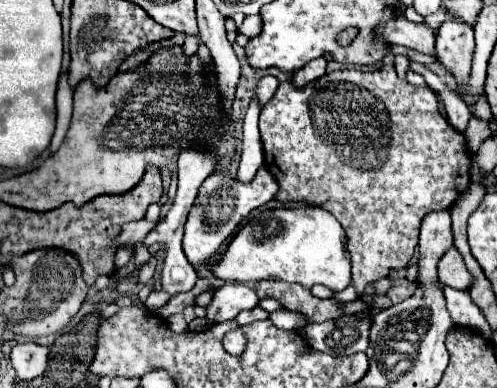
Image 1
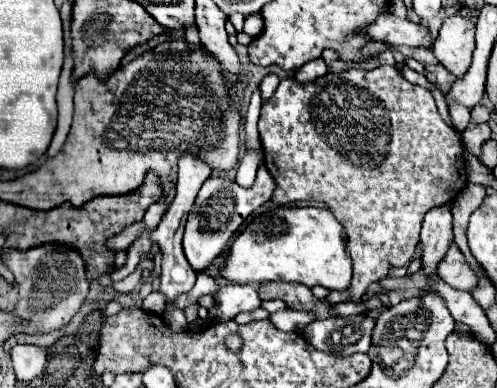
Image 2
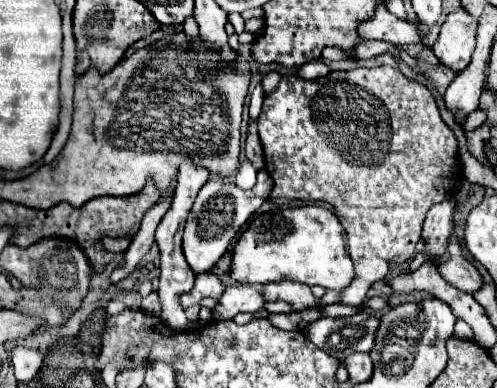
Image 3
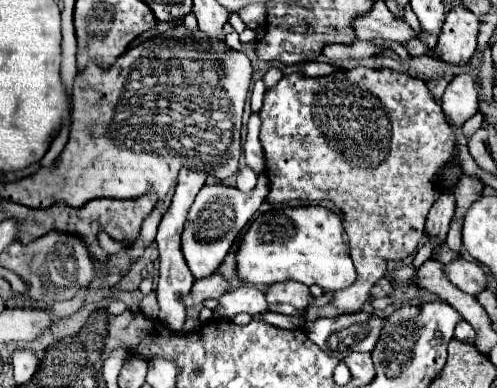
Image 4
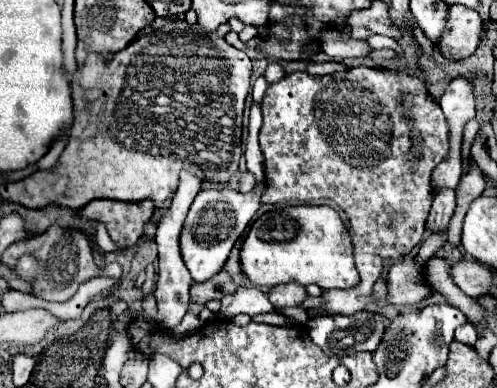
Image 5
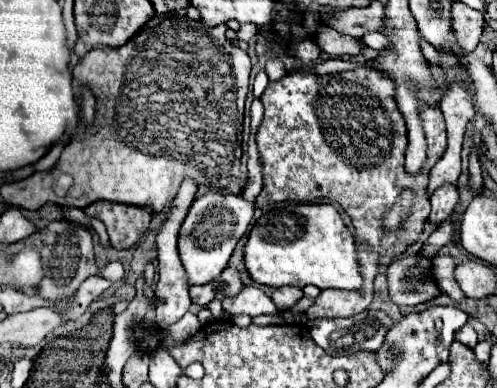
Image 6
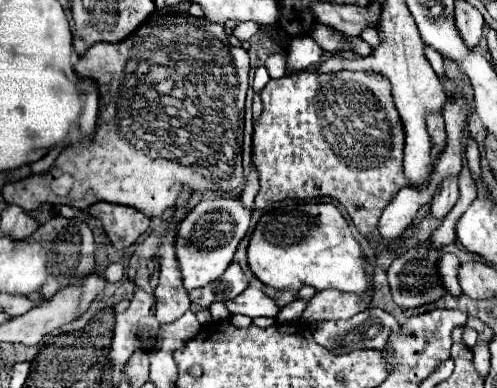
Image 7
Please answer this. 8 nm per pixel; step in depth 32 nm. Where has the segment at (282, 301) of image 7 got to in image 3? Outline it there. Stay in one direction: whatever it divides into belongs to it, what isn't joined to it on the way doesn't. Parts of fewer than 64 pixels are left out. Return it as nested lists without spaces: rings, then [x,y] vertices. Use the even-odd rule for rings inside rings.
[[[270,282],[262,286],[260,294],[264,296],[266,302],[284,300],[294,310],[306,310],[306,308],[322,310],[318,298],[310,292],[310,286],[304,286],[300,282]]]

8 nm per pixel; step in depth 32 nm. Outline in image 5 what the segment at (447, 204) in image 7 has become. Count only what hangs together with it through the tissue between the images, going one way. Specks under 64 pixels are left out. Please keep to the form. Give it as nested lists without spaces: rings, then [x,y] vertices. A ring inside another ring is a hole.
[[[440,188],[434,194],[434,202],[432,202],[432,210],[428,214],[426,220],[426,228],[432,232],[444,232],[448,228],[448,222],[454,214],[456,208],[456,194],[450,188]]]

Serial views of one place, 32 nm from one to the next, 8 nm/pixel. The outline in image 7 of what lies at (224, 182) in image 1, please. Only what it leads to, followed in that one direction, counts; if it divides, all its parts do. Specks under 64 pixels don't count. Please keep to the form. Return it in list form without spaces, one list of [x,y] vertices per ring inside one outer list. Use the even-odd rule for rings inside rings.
[[[204,198],[190,210],[176,234],[176,256],[188,292],[222,276],[232,262],[238,242],[246,236],[250,216],[252,210],[246,208],[240,198]]]

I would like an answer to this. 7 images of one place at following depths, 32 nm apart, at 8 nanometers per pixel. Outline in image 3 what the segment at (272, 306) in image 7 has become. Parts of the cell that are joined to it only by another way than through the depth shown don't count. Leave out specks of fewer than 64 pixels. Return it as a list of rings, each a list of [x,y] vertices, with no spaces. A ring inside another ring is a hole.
[[[236,284],[224,288],[212,314],[216,316],[216,320],[232,320],[240,312],[258,312],[262,308],[264,308],[264,298],[254,286]]]

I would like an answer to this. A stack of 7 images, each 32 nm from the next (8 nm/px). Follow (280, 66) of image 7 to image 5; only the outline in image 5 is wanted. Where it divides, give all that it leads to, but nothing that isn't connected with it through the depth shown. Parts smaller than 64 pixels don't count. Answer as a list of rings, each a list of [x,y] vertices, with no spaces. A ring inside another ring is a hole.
[[[270,62],[270,64],[268,64],[268,68],[266,68],[266,74],[264,74],[266,82],[268,82],[268,84],[274,84],[274,82],[278,82],[282,76],[284,76],[284,70],[280,68],[280,64]]]

